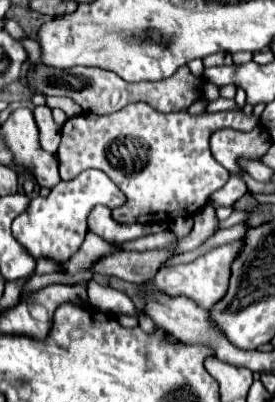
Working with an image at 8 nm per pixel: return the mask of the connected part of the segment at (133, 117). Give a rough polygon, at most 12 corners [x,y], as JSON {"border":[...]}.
{"border":[[145,103],[61,127],[59,173],[107,173],[117,223],[197,213],[229,179],[209,151],[253,113]]}

